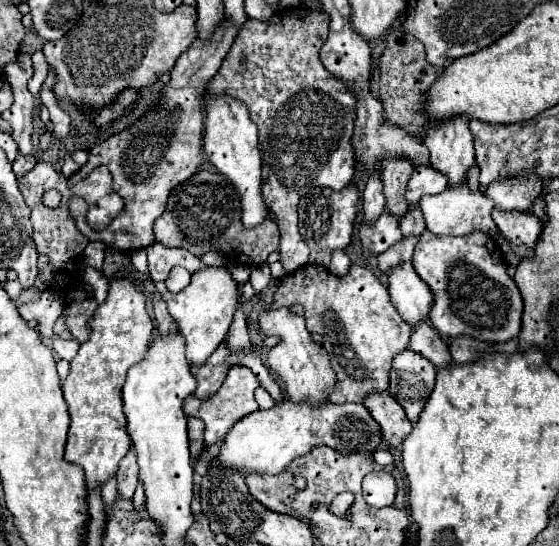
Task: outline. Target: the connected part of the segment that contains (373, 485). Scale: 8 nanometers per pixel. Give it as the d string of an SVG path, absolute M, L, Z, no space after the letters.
M372 471L364 477L364 499L374 507L388 507L396 497L396 481L386 471Z

